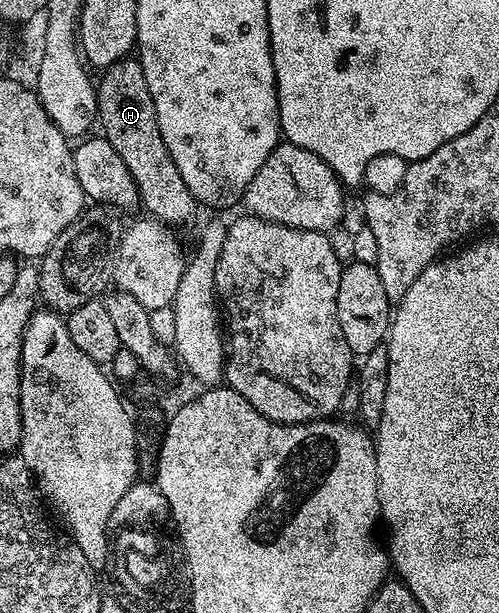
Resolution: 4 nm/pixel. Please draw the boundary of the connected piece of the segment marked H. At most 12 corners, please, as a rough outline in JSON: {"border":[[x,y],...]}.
{"border":[[139,60],[96,85],[98,125],[140,205],[169,227],[198,210]]}

